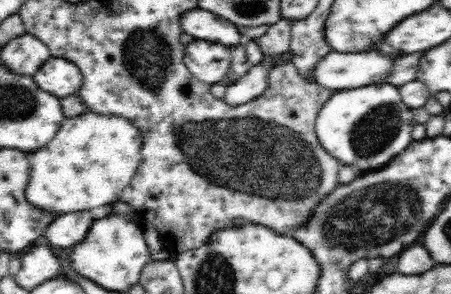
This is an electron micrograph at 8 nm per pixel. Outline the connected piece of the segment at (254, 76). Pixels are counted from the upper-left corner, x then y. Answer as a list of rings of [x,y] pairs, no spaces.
[[[263,59],[260,64],[251,67],[244,76],[227,85],[225,96],[222,97],[223,102],[229,106],[237,106],[261,97],[267,89],[269,66],[270,61]]]

